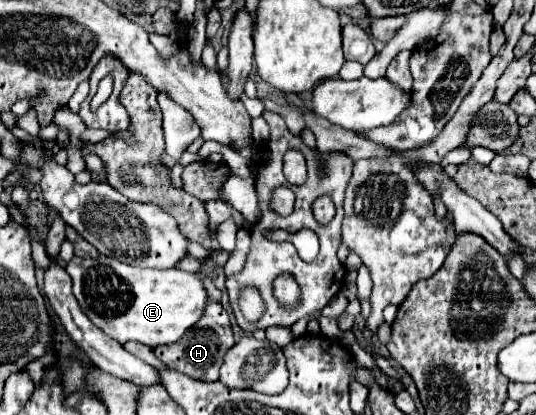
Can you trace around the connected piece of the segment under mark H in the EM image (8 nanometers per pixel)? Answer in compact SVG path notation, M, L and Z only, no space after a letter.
M207 300L203 316L199 318L199 322L193 328L189 328L183 334L181 340L167 344L167 346L157 346L153 352L167 368L183 372L195 380L215 382L215 380L219 380L219 368L223 364L223 356L227 354L227 350L233 344L235 344L235 340L233 340L233 328L229 322L229 314L225 312L225 308L219 302Z

